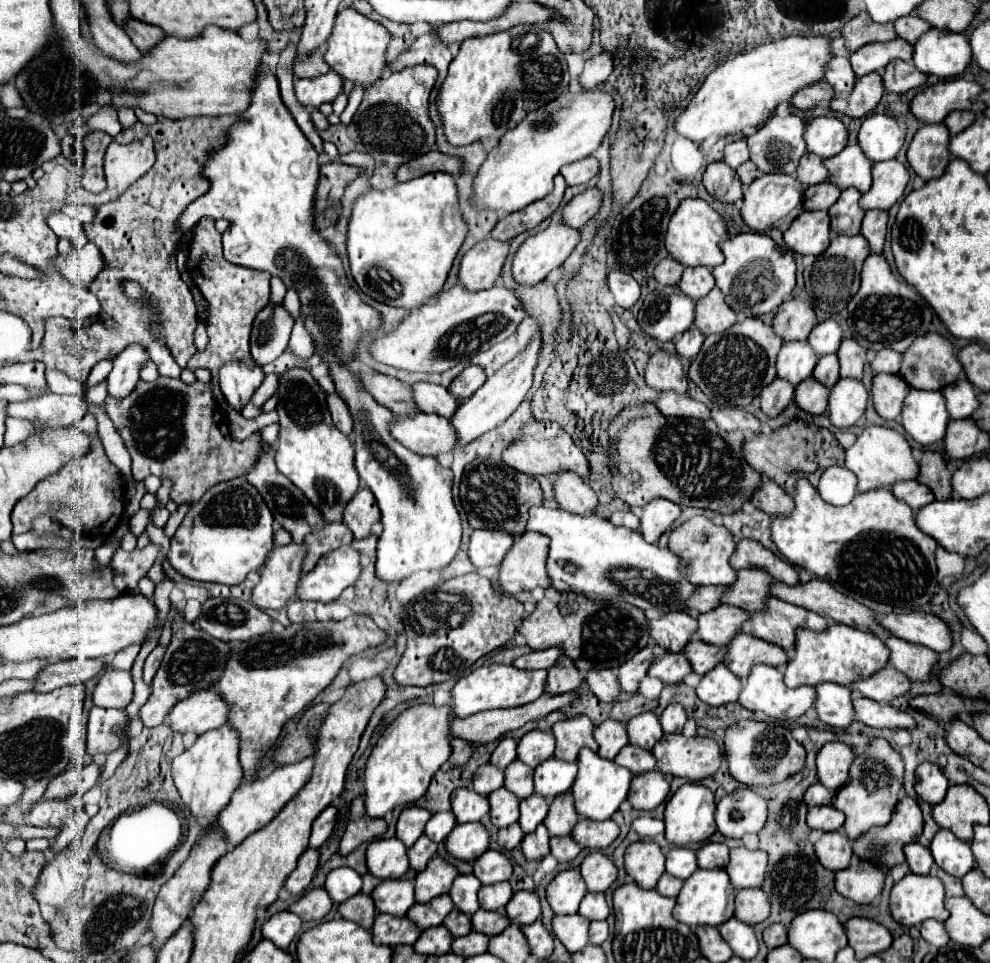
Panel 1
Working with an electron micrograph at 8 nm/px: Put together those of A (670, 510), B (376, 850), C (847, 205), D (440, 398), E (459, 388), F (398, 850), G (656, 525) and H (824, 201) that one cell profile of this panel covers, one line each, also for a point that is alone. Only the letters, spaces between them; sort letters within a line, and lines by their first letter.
A G
B F
C
D
E
H

